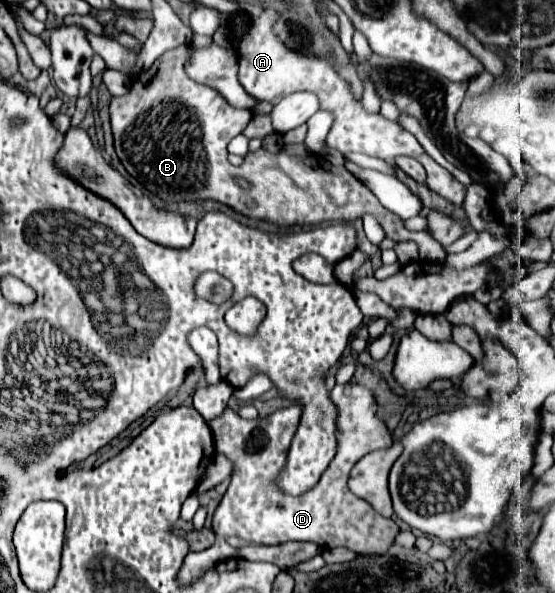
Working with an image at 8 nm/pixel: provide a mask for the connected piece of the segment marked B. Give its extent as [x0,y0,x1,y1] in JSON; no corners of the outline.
[110,44,446,262]

